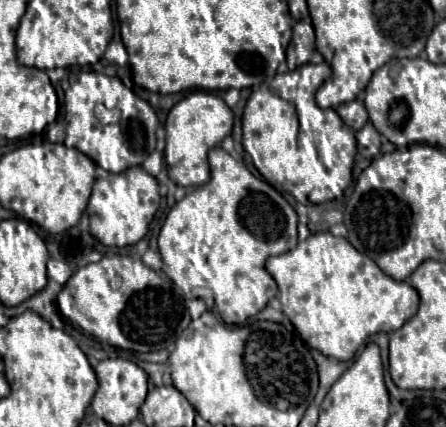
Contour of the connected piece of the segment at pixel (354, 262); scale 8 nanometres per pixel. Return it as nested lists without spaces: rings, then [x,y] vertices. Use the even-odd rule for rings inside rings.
[[[330,232],[312,234],[294,250],[270,256],[266,270],[278,284],[282,312],[300,336],[338,360],[350,360],[370,334],[394,332],[418,310],[418,292],[412,286],[392,280],[346,238]]]

